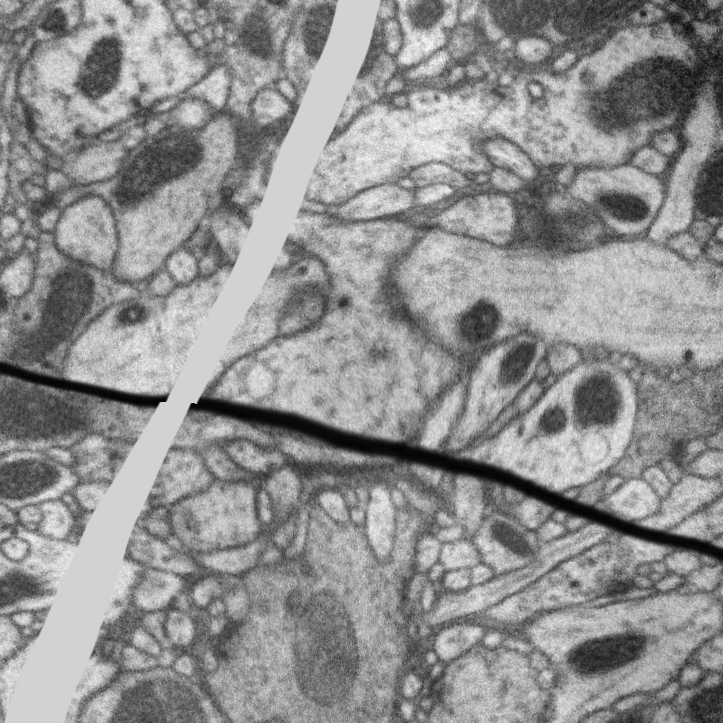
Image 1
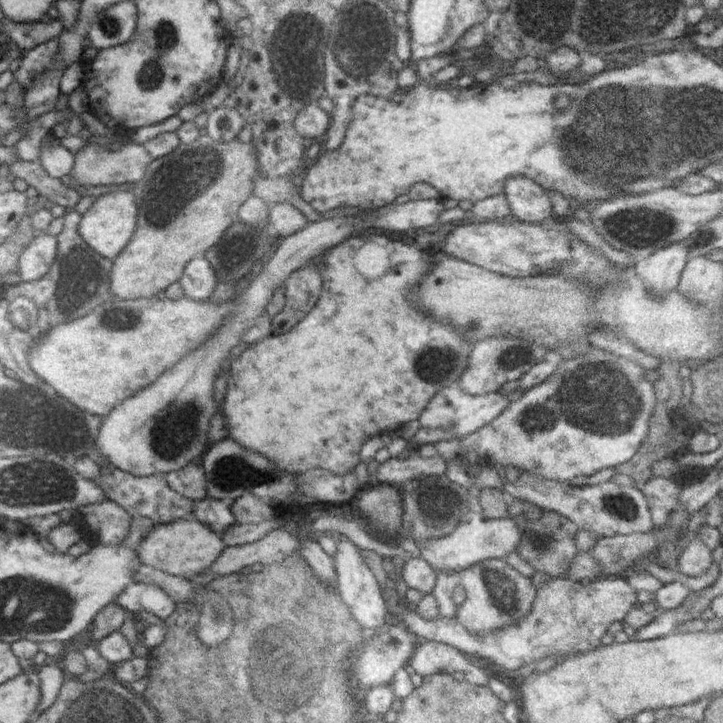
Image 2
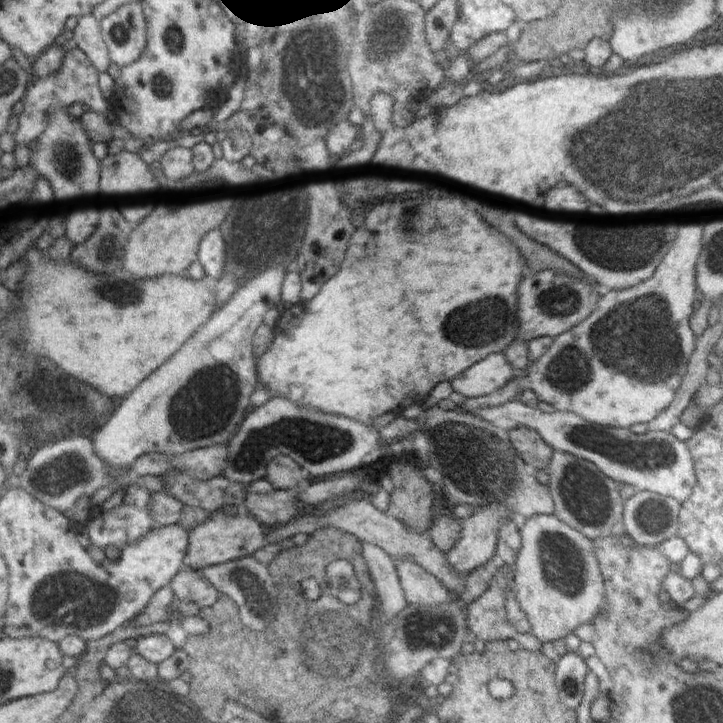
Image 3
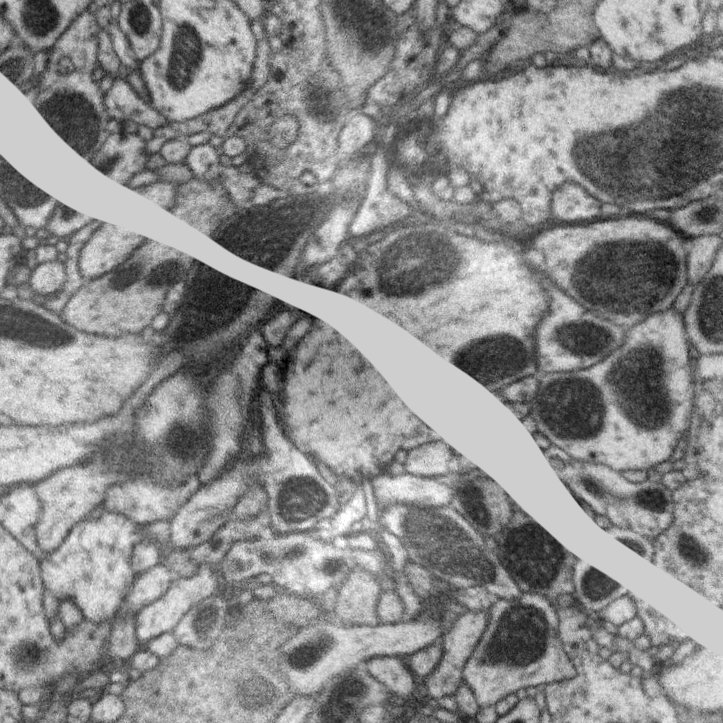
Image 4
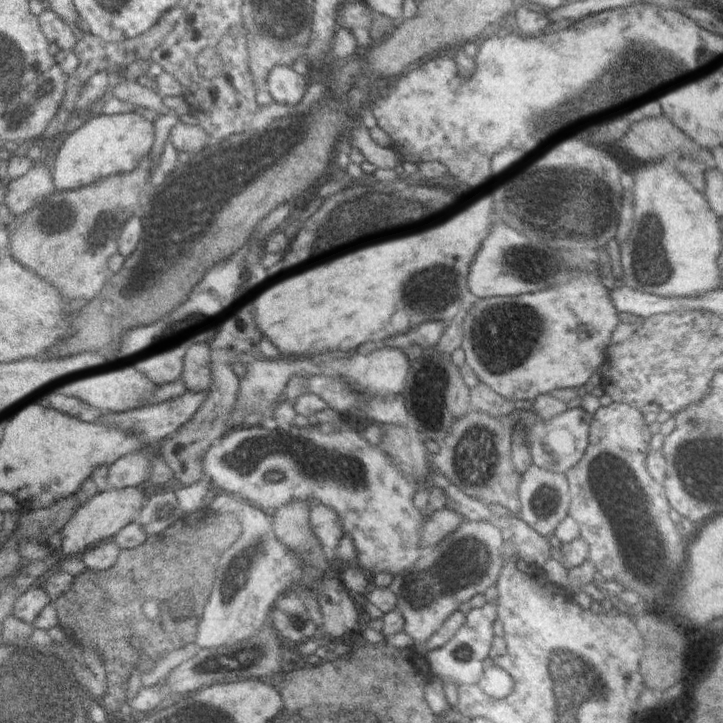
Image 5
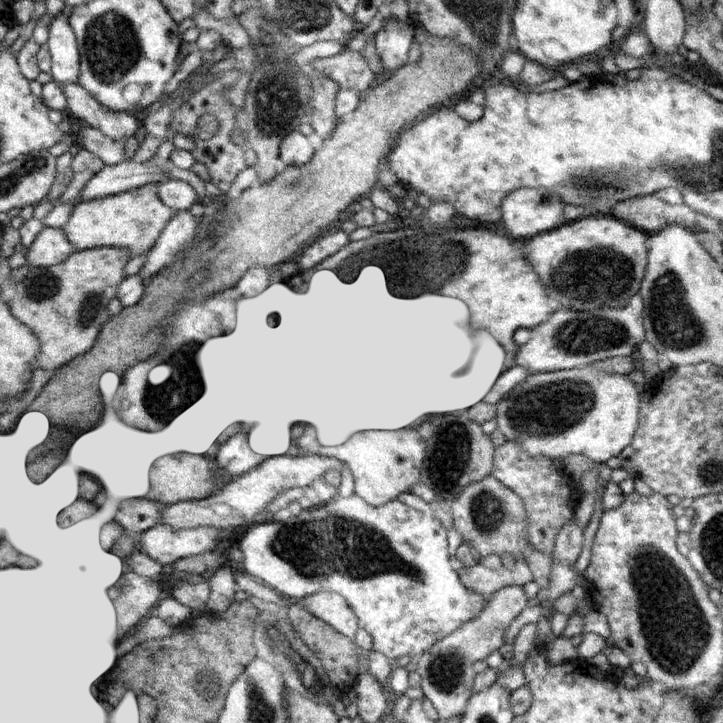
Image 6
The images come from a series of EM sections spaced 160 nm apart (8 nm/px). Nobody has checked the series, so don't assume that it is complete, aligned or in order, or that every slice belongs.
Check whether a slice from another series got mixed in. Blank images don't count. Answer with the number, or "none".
none

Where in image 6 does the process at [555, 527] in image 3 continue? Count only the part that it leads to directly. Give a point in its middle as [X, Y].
[447, 676]

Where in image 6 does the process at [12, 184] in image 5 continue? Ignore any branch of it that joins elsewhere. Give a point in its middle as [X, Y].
[52, 247]

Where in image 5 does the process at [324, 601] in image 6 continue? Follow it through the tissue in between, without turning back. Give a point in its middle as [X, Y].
[327, 526]

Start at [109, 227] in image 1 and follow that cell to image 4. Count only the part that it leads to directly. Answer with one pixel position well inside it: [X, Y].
[116, 240]

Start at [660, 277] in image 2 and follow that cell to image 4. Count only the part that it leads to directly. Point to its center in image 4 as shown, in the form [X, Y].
[627, 417]

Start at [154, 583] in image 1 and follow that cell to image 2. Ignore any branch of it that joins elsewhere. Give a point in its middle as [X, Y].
[139, 597]

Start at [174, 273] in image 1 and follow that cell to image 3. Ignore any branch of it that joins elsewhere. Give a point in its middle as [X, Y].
[211, 254]

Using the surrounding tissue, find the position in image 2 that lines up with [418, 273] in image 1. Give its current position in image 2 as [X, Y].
[403, 299]

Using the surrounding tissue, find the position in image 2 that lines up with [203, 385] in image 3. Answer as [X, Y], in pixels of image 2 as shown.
[169, 408]

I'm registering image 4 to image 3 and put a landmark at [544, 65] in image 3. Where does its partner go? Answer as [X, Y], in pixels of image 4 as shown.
[545, 55]

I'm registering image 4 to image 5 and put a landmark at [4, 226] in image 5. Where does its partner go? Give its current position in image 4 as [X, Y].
[39, 300]

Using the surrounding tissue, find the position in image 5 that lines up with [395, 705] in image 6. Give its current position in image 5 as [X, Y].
[366, 635]

